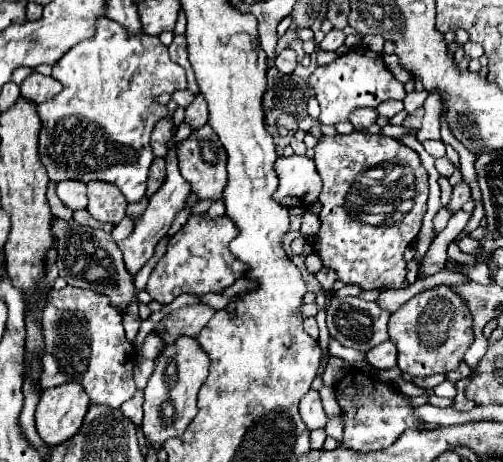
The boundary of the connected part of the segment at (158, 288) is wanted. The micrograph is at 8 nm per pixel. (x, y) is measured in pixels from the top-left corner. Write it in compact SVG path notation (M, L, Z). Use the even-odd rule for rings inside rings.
M194 214L188 218L184 228L176 232L170 242L166 254L160 258L156 268L152 270L146 290L152 300L160 304L170 304L182 292L204 296L208 292L222 292L226 286L234 284L244 274L244 264L232 256L228 250L228 242L236 236L236 228L232 222L222 218L210 218L208 214Z

